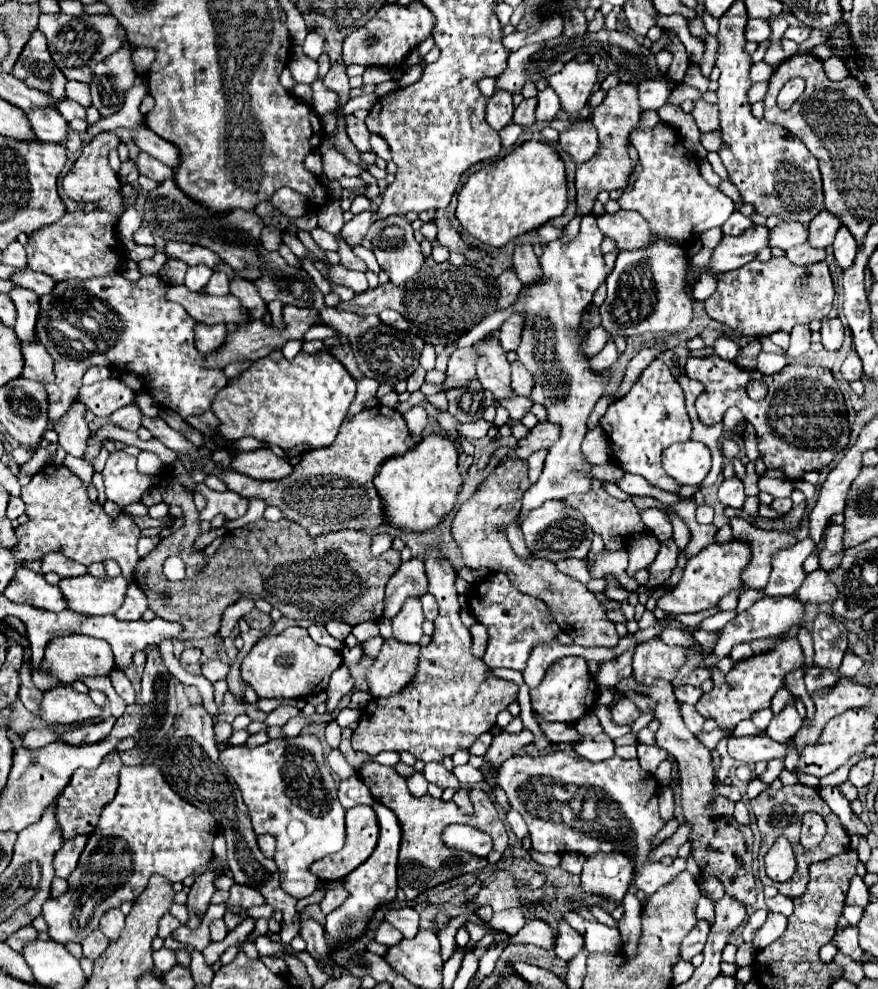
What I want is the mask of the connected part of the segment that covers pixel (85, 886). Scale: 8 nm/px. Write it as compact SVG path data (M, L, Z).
M124 765L120 769L120 787L112 803L104 807L100 815L100 823L96 831L88 837L86 849L80 855L80 863L76 871L68 879L68 893L58 899L48 899L44 903L42 915L48 923L48 935L50 939L58 943L68 941L82 941L86 939L94 929L98 929L98 921L104 915L104 911L112 907L120 907L124 901L134 901L148 885L148 879L152 875L164 875L170 883L184 881L188 875L194 873L194 869L204 867L208 859L212 859L212 841L218 835L218 823L212 813L200 811L198 807L186 803L178 793L170 789L170 785L164 781L158 767L128 767Z

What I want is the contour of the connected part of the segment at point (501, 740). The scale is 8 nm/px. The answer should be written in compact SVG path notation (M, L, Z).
M524 728L520 735L510 735L504 731L504 735L496 735L488 753L484 755L484 765L480 767L484 781L492 787L496 787L496 769L498 765L502 765L506 759L514 757L518 753L520 747L528 745L532 741L532 733L530 730Z

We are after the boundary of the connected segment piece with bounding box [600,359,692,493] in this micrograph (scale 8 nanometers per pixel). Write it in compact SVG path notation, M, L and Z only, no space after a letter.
M654 359L644 369L636 385L630 389L630 393L622 397L620 401L612 403L600 423L610 443L620 447L614 463L622 471L638 473L650 485L660 487L664 491L670 491L670 493L680 491L682 485L676 483L672 477L664 475L664 469L660 467L660 451L664 451L664 447L676 441L688 441L692 433L692 423L686 413L684 393L680 385L676 383L670 367L662 359Z

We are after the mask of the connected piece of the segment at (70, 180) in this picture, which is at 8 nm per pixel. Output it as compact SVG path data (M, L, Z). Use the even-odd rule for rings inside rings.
M98 133L80 153L68 175L62 179L62 189L64 193L78 201L78 203L98 203L98 209L112 213L116 219L122 217L124 213L124 199L122 199L122 183L118 175L112 171L108 165L108 153L110 149L118 147L118 137L114 133Z

